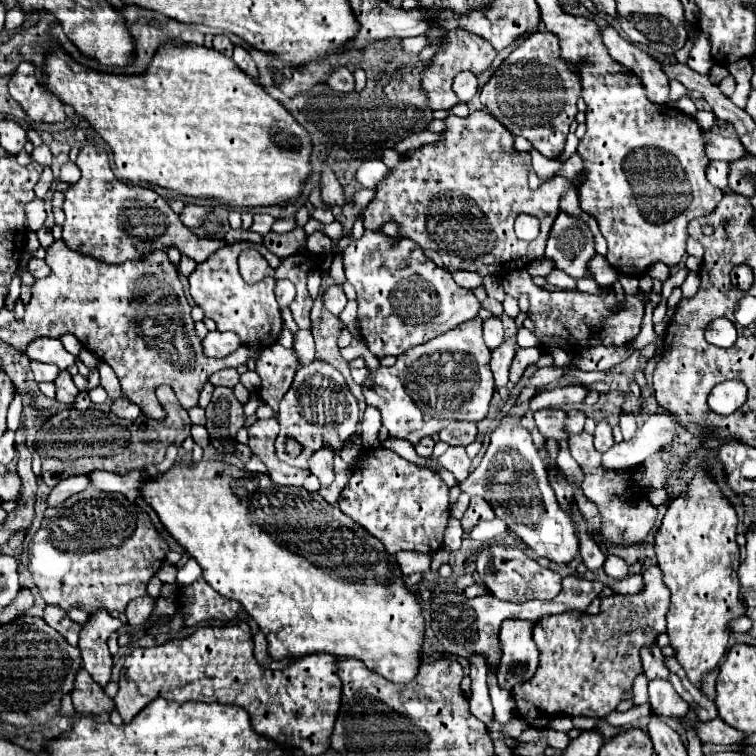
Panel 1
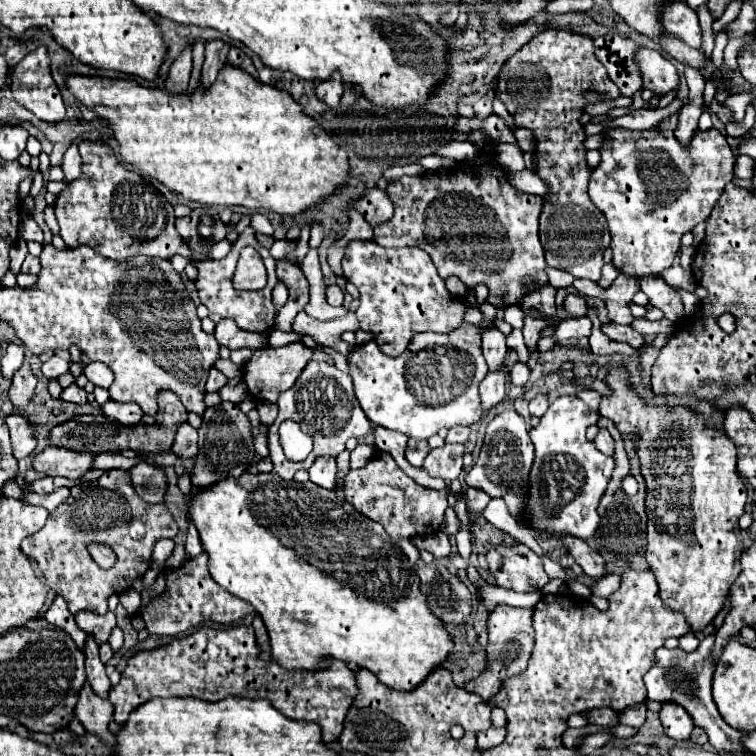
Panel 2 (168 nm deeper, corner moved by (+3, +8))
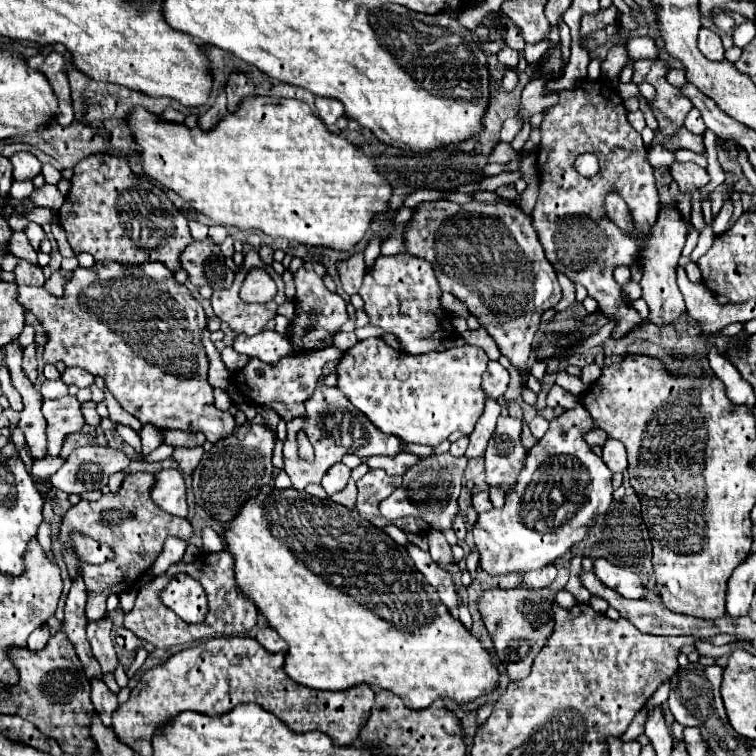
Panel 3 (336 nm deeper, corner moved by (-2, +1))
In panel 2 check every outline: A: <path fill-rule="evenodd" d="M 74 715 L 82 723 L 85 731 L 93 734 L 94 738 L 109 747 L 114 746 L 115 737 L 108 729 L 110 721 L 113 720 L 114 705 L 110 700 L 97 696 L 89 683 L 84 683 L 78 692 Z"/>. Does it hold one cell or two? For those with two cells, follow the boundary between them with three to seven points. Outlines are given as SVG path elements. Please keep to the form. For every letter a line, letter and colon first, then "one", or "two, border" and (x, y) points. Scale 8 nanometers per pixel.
A: one

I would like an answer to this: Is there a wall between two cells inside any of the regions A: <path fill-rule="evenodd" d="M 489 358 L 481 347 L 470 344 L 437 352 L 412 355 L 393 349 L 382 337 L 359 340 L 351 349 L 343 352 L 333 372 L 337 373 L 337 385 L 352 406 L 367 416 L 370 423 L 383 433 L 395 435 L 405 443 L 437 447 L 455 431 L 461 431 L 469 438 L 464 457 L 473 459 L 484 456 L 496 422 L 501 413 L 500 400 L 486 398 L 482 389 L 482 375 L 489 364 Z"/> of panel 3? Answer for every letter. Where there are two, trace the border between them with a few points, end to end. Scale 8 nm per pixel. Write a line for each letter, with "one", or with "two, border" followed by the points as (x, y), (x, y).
A: two, border (486, 398), (482, 412), (468, 436)

